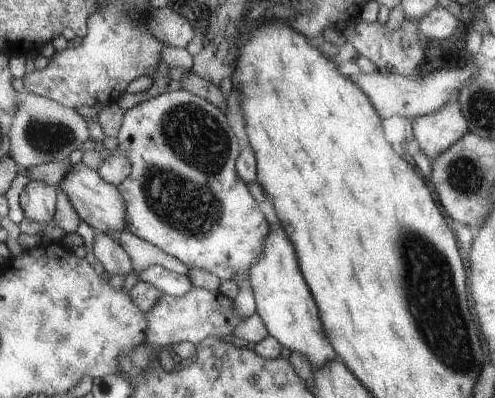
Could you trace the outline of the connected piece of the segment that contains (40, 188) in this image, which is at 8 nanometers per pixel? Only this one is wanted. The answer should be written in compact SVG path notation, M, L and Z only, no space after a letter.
M29 181L18 198L23 218L45 226L53 219L56 196L56 187L47 186L43 182Z

